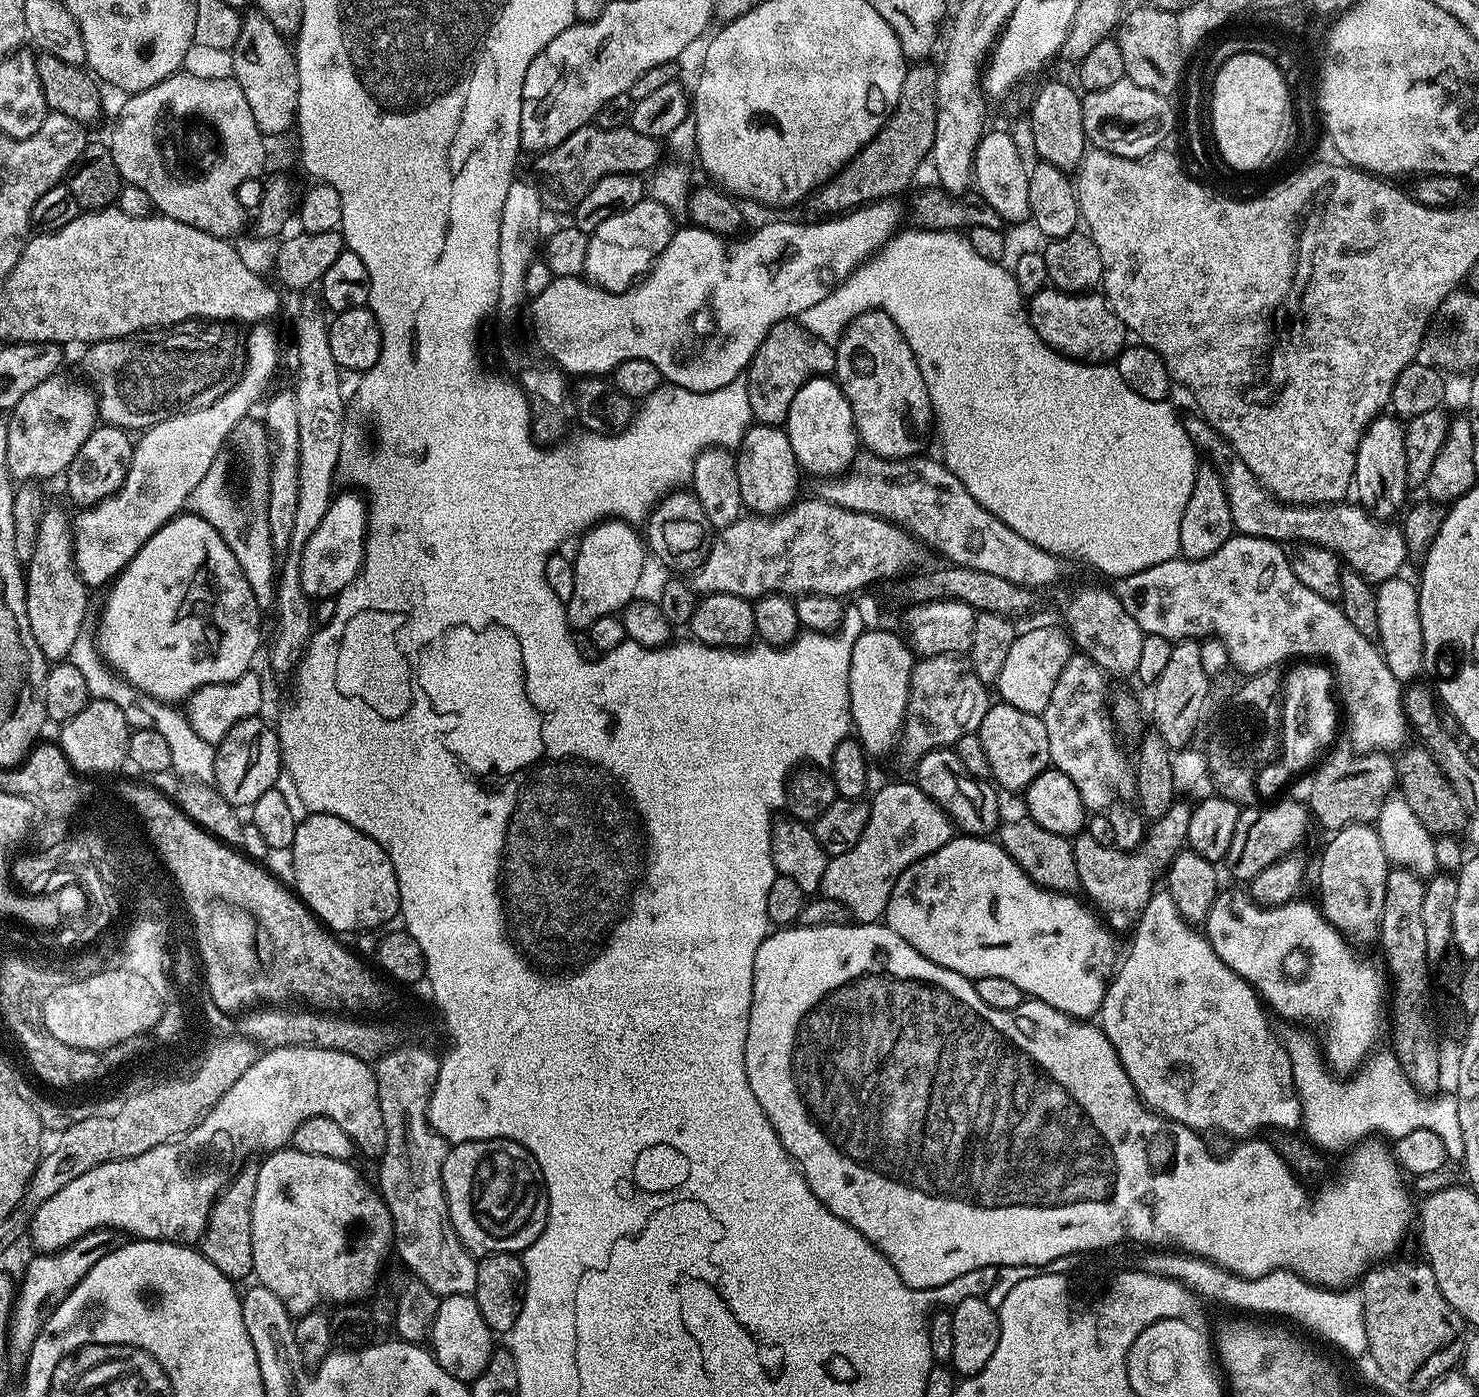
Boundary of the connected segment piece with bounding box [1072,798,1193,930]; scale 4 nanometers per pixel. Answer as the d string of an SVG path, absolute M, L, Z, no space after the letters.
M1177 799L1166 814L1151 821L1143 844L1135 850L1094 842L1094 838L1087 834L1077 835L1072 840L1074 866L1078 866L1080 888L1085 892L1083 895L1103 913L1113 929L1131 929L1135 925L1140 919L1140 911L1148 906L1153 892L1157 891L1156 879L1159 876L1161 879L1162 873L1174 857L1185 851L1190 834L1192 809L1193 805L1187 799Z

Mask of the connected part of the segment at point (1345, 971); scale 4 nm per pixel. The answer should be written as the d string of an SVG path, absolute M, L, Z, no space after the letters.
M1221 891L1208 911L1206 935L1214 954L1255 988L1257 996L1273 1013L1276 1011L1282 1019L1293 1020L1296 1024L1320 1024L1320 1032L1324 1035L1322 1052L1332 1068L1344 1064L1346 1071L1355 1073L1361 1067L1356 1056L1366 1055L1375 1046L1376 1035L1380 1032L1384 980L1374 965L1356 956L1351 948L1353 945L1324 917L1315 903L1307 904L1304 898L1297 898L1277 908L1264 908L1254 903L1247 891Z

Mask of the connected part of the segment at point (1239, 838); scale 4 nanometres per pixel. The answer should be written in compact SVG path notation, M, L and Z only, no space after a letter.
M1284 800L1265 812L1256 813L1255 807L1248 806L1243 809L1238 818L1238 826L1234 826L1234 838L1230 842L1230 850L1226 850L1222 861L1223 867L1228 867L1228 872L1236 880L1250 882L1266 866L1276 860L1289 855L1296 844L1296 839L1303 834L1310 824L1310 812L1303 803L1296 800Z

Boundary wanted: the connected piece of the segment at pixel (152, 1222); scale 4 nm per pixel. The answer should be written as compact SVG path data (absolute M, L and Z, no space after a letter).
M299 1046L269 1048L261 1051L259 1055L257 1055L256 1060L250 1066L250 1070L246 1070L246 1074L242 1074L242 1078L238 1078L238 1082L234 1082L234 1086L230 1086L230 1090L226 1090L226 1094L222 1094L222 1098L204 1115L203 1120L201 1120L196 1127L185 1132L183 1136L163 1144L162 1146L154 1146L154 1150L146 1150L146 1154L138 1154L132 1160L111 1160L102 1166L94 1166L94 1170L86 1170L86 1174L74 1178L74 1182L62 1186L62 1190L58 1190L58 1194L46 1198L46 1202L39 1204L31 1213L30 1217L30 1232L32 1230L32 1240L36 1243L35 1251L37 1253L57 1252L58 1249L65 1248L70 1242L82 1238L82 1234L94 1231L95 1228L115 1228L121 1233L127 1234L129 1237L142 1240L166 1240L169 1242L176 1242L179 1240L184 1242L199 1241L200 1237L204 1234L205 1225L208 1224L208 1212L212 1209L212 1203L215 1202L217 1196L223 1191L224 1185L230 1178L230 1173L237 1167L235 1164L238 1163L251 1148L279 1150L285 1147L285 1145L291 1141L294 1130L298 1130L298 1126L301 1122L310 1119L312 1116L325 1116L334 1122L338 1122L338 1126L342 1126L342 1130L351 1138L353 1145L355 1145L359 1151L361 1148L366 1155L373 1156L373 1158L379 1158L384 1155L384 1147L386 1146L386 1126L382 1122L382 1106L378 1106L376 1074L373 1065L369 1063L369 1061L360 1060L356 1056L351 1056L345 1052L326 1050L325 1048L302 1048Z

